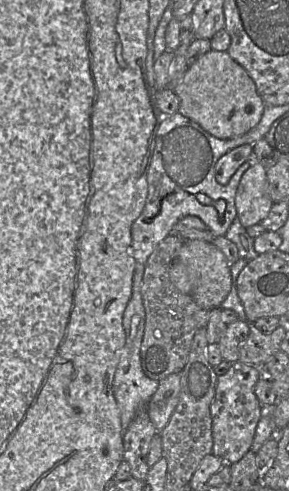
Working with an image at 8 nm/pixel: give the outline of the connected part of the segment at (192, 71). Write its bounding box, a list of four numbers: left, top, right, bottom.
[174,50,265,139]

